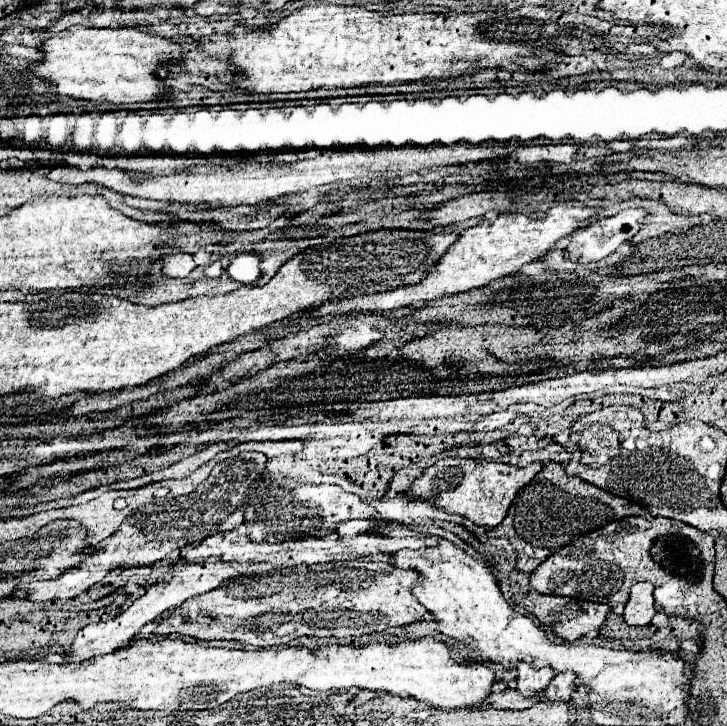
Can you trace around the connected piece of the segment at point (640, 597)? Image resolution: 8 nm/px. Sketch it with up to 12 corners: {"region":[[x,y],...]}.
{"region":[[636,583],[624,609],[628,625],[648,625],[654,611],[652,583]]}

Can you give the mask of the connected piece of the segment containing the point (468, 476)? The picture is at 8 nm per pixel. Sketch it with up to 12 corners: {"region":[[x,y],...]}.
{"region":[[444,457],[406,499],[494,529],[544,463]]}

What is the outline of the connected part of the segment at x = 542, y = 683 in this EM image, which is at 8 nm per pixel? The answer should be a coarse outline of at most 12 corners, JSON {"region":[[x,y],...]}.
{"region":[[518,665],[518,689],[522,695],[544,691],[556,675],[552,667],[536,669]]}

